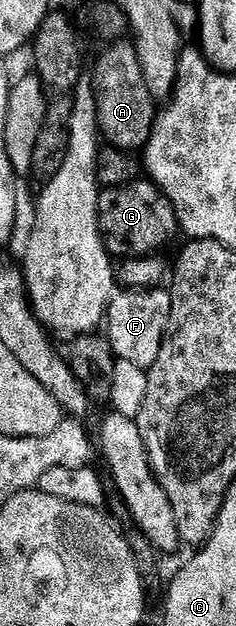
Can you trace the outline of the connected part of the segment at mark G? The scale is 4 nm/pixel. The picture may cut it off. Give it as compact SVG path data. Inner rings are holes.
M151 180L102 189L97 196L97 223L106 250L117 260L160 255L161 249L179 234L177 213L171 200Z

